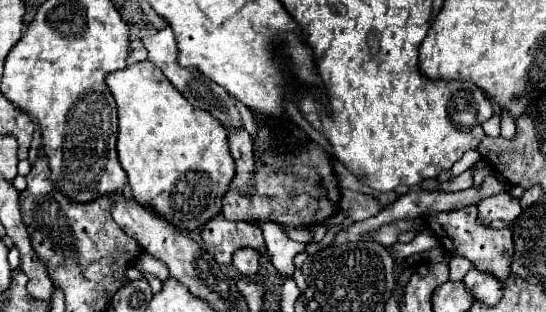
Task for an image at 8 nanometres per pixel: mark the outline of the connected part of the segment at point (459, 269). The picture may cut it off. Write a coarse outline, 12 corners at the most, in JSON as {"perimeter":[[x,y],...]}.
{"perimeter":[[451,257],[449,281],[463,281],[471,269],[465,257]]}

